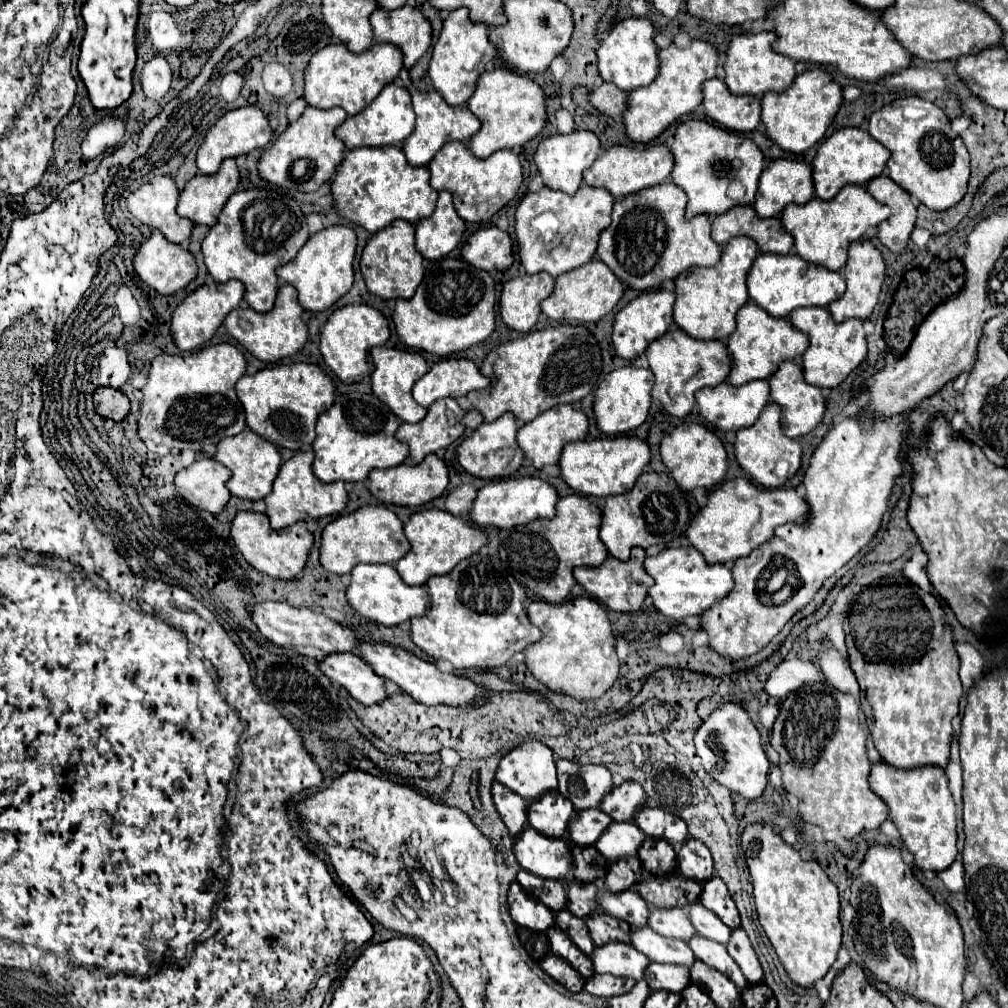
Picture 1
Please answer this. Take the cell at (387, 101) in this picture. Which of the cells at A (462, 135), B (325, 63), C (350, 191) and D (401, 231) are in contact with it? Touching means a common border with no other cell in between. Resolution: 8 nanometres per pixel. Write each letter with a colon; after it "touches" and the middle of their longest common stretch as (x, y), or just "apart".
A: touches (414, 124)
B: touches (371, 101)
C: touches (374, 146)
D: apart

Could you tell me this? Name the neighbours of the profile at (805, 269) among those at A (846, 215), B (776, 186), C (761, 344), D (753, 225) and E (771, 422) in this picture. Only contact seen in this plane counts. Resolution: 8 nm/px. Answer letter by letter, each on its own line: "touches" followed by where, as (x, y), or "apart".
A: touches (816, 262)
B: apart
C: touches (767, 311)
D: touches (776, 253)
E: apart

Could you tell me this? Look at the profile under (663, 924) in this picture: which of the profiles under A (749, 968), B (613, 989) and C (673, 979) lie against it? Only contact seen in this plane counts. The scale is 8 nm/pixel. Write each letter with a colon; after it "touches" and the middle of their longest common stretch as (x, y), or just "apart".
A: apart
B: apart
C: apart

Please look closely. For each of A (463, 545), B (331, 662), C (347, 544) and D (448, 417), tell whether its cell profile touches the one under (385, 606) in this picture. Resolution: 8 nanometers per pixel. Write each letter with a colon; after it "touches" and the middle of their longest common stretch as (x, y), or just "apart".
A: touches (404, 580)
B: apart
C: touches (371, 563)
D: apart

